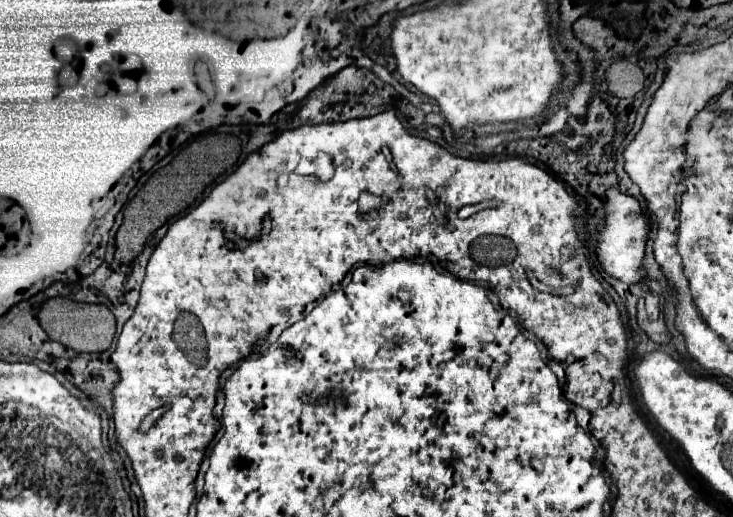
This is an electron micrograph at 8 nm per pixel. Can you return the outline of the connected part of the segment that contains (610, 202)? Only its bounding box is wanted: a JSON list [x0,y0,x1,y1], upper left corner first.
[598,188,650,284]

